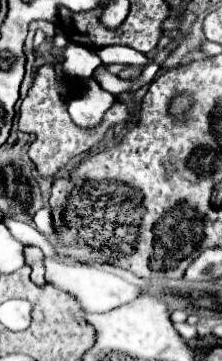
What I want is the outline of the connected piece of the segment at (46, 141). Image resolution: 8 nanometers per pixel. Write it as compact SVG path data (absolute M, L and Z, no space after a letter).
M43 65L37 70L33 85L21 103L19 131L27 131L27 133L35 135L35 141L29 145L27 155L35 163L41 177L53 177L57 171L61 171L73 159L73 155L81 155L81 153L91 151L103 139L103 135L107 133L109 127L115 127L117 123L125 123L131 119L129 107L121 101L115 101L111 105L111 109L105 113L103 125L97 127L95 133L81 131L77 125L73 125L73 121L67 113L67 105L69 105L71 97L75 95L75 91L79 91L79 89L81 87L75 83L75 79L65 78L60 83L57 81L53 65Z

